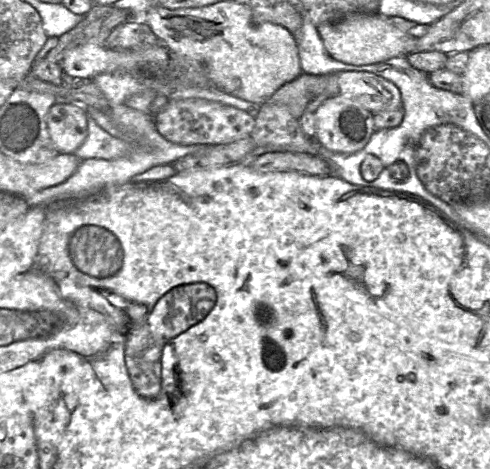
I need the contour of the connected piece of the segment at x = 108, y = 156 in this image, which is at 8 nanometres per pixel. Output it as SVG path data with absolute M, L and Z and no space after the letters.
M88 116L88 135L74 155L81 161L88 159L115 160L129 155L132 146L113 137Z

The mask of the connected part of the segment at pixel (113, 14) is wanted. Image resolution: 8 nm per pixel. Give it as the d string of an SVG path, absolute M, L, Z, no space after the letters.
M93 4L91 10L70 31L60 36L57 46L46 59L60 63L64 53L72 48L86 44L105 44L111 31L118 25L132 20L128 11L112 6Z

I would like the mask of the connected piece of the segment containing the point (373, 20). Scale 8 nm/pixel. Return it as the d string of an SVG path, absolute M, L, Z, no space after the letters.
M378 12L353 14L337 22L322 23L316 28L328 54L350 65L375 64L394 57L406 57L416 48L417 38L400 31Z

